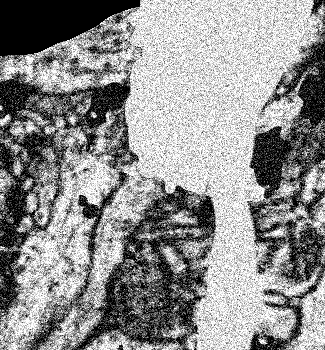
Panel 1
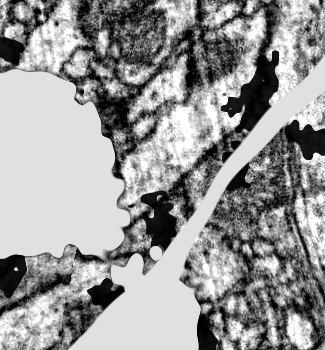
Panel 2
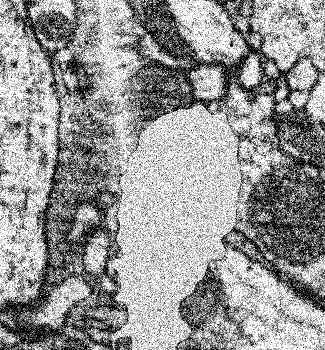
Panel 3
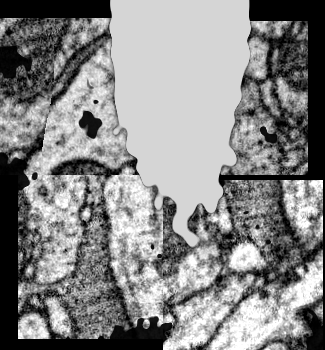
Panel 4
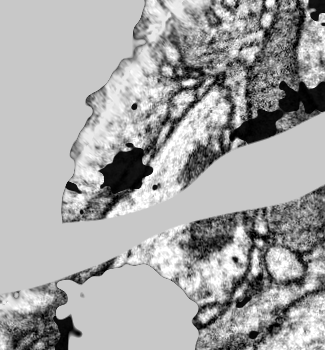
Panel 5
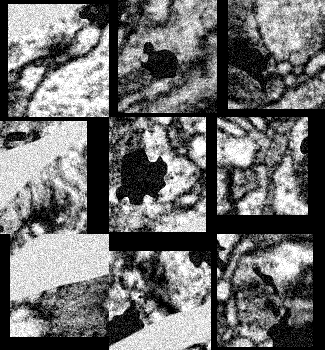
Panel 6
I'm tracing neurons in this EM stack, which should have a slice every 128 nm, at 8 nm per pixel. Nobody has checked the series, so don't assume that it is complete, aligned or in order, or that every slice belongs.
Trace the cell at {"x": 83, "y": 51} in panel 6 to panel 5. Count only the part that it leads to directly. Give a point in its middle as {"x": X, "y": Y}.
{"x": 185, "y": 100}

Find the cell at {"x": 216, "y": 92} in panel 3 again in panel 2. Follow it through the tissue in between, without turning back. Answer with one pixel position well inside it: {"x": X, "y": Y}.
{"x": 78, "y": 68}

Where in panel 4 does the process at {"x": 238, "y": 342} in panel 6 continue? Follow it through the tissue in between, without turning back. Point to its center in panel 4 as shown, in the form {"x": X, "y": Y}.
{"x": 245, "y": 257}

